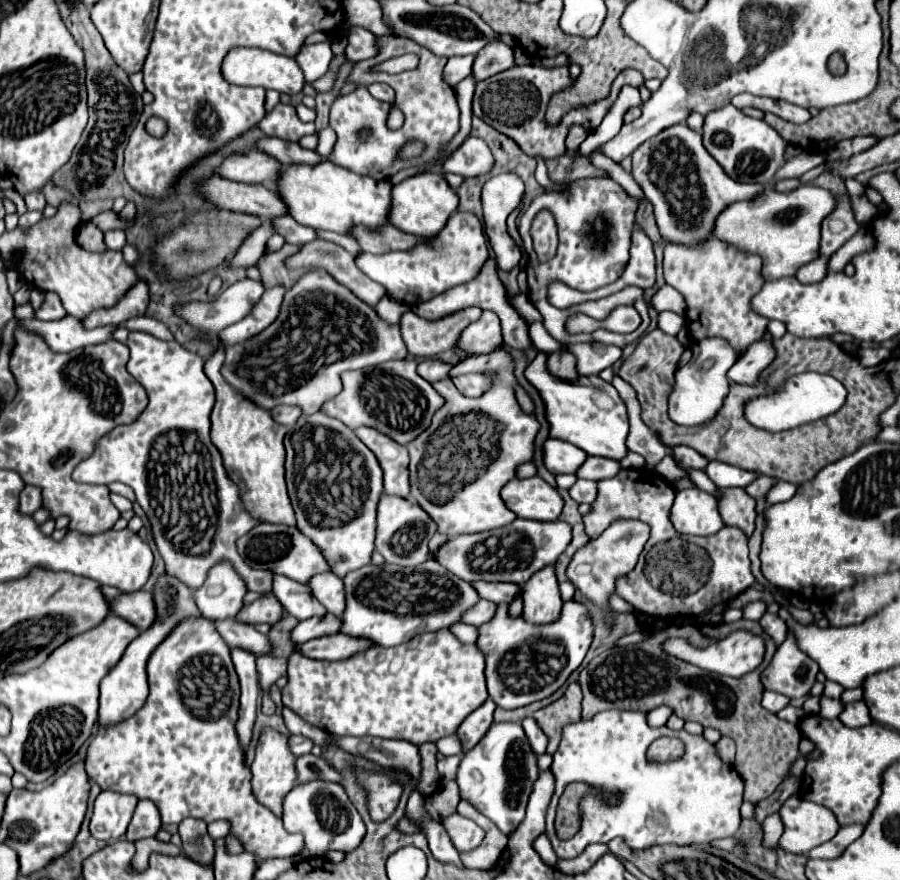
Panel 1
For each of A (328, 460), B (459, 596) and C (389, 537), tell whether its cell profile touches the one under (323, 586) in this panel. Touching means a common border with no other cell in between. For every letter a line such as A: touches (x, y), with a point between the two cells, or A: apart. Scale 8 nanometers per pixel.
A: touches (335, 574)
B: touches (344, 597)
C: apart

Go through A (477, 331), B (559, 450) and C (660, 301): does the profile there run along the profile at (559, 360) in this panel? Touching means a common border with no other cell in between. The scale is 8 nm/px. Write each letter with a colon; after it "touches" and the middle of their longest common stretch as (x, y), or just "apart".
A: apart
B: apart
C: apart

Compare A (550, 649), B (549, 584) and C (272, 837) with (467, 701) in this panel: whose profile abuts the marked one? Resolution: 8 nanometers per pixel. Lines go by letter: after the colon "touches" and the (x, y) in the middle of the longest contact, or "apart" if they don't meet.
A: touches (484, 668)
B: apart
C: apart

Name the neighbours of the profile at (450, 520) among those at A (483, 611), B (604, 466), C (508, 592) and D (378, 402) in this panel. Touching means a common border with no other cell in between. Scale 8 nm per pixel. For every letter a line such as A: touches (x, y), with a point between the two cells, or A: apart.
A: apart
B: apart
C: apart
D: touches (433, 414)

